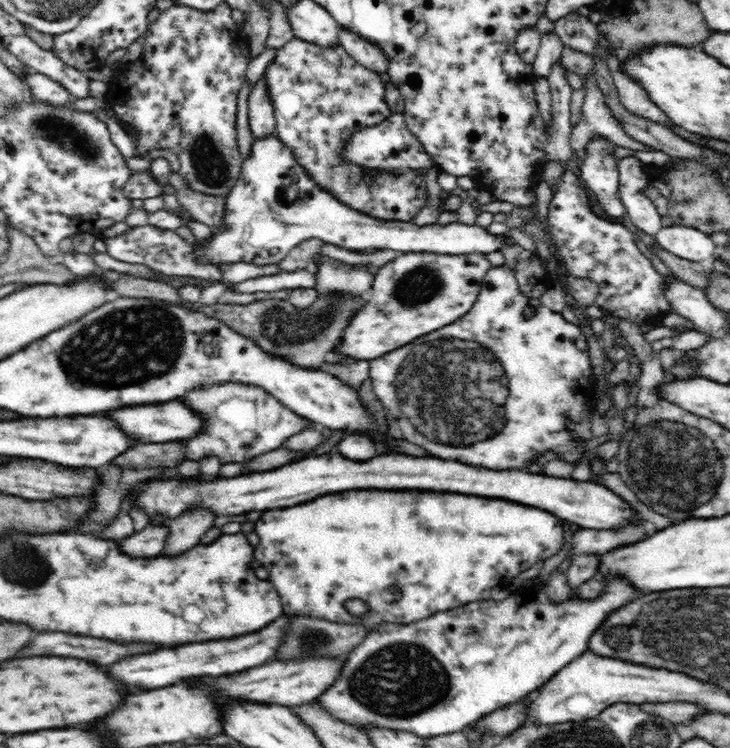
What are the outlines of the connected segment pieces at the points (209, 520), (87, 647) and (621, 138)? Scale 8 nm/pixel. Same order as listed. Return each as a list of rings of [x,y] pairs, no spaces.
[[[194,510],[182,516],[180,520],[174,520],[172,524],[167,524],[170,529],[166,548],[162,554],[176,554],[188,552],[189,548],[196,546],[202,535],[213,525],[213,512],[204,512],[204,510]]]
[[[44,632],[36,634],[36,638],[22,650],[18,656],[70,656],[82,658],[100,666],[108,666],[124,656],[132,656],[136,652],[152,652],[158,646],[152,644],[116,644],[110,640],[96,640],[86,636],[68,636],[62,632]]]
[[[595,75],[586,78],[584,86],[586,97],[582,106],[579,122],[572,127],[570,145],[573,151],[584,151],[597,137],[606,139],[614,146],[625,147],[633,151],[650,151],[650,147],[633,140],[606,105],[604,95],[597,84]]]

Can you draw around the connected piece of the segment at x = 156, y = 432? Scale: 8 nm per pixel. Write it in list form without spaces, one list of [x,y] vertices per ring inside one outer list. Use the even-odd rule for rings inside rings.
[[[180,402],[118,408],[112,412],[106,412],[106,418],[114,420],[128,438],[134,438],[138,442],[170,442],[170,440],[189,439],[199,433],[203,427],[201,416]]]

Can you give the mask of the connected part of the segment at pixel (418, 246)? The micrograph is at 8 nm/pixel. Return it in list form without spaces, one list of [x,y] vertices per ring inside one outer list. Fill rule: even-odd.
[[[275,135],[264,139],[255,139],[249,156],[242,160],[240,176],[236,186],[232,187],[225,196],[226,208],[222,217],[225,229],[214,228],[213,235],[207,240],[199,242],[194,248],[195,258],[202,264],[222,266],[222,264],[236,264],[246,262],[257,265],[278,264],[294,246],[309,238],[319,238],[324,244],[335,244],[351,251],[360,252],[367,248],[378,250],[397,250],[398,252],[434,252],[446,255],[463,255],[501,251],[509,245],[504,236],[489,233],[479,225],[468,225],[459,222],[447,225],[418,226],[413,221],[378,220],[364,215],[342,204],[333,194],[329,194],[308,176],[300,164],[296,162],[292,151]]]

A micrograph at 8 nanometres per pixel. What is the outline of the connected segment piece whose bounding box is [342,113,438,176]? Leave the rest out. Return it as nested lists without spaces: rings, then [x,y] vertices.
[[[402,113],[392,114],[384,122],[358,131],[342,150],[342,155],[346,161],[356,163],[370,173],[388,171],[392,175],[401,175],[408,169],[414,169],[414,171],[426,176],[429,168],[438,167],[430,155],[426,153],[424,146],[416,139],[416,136],[410,133]]]

